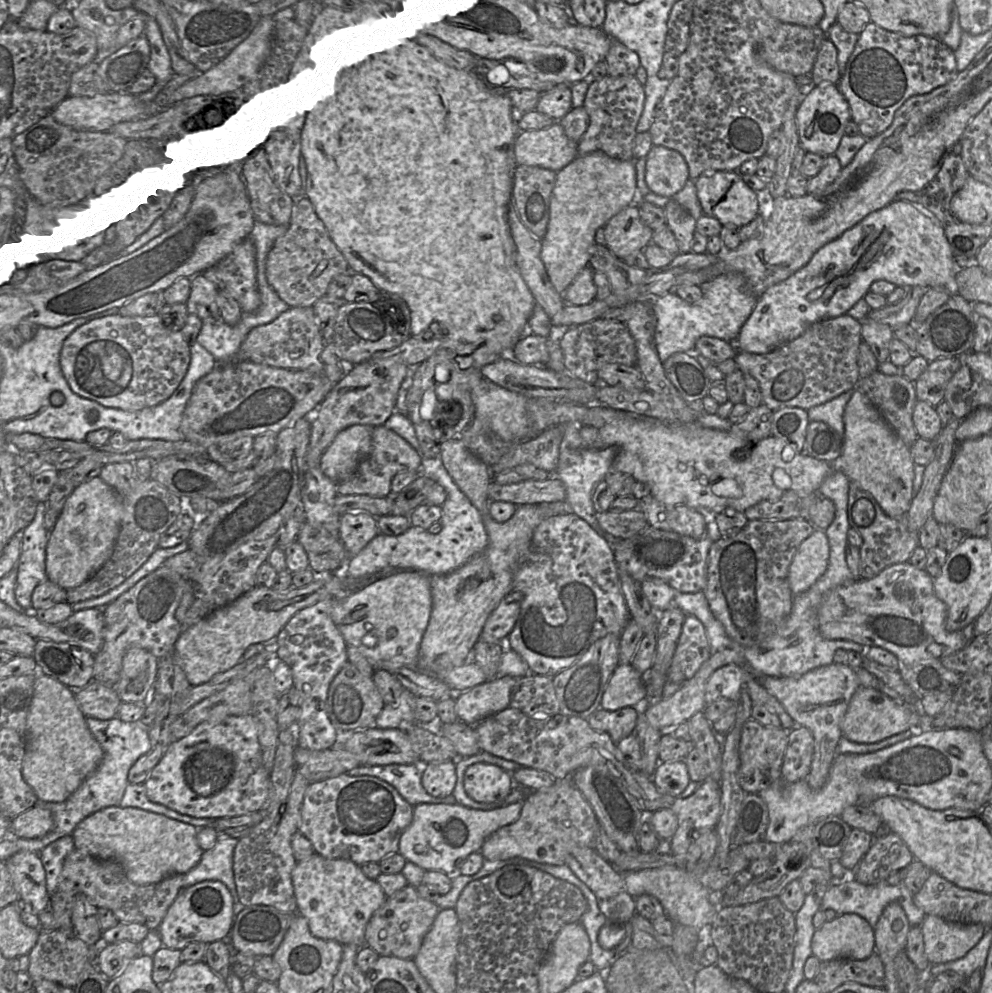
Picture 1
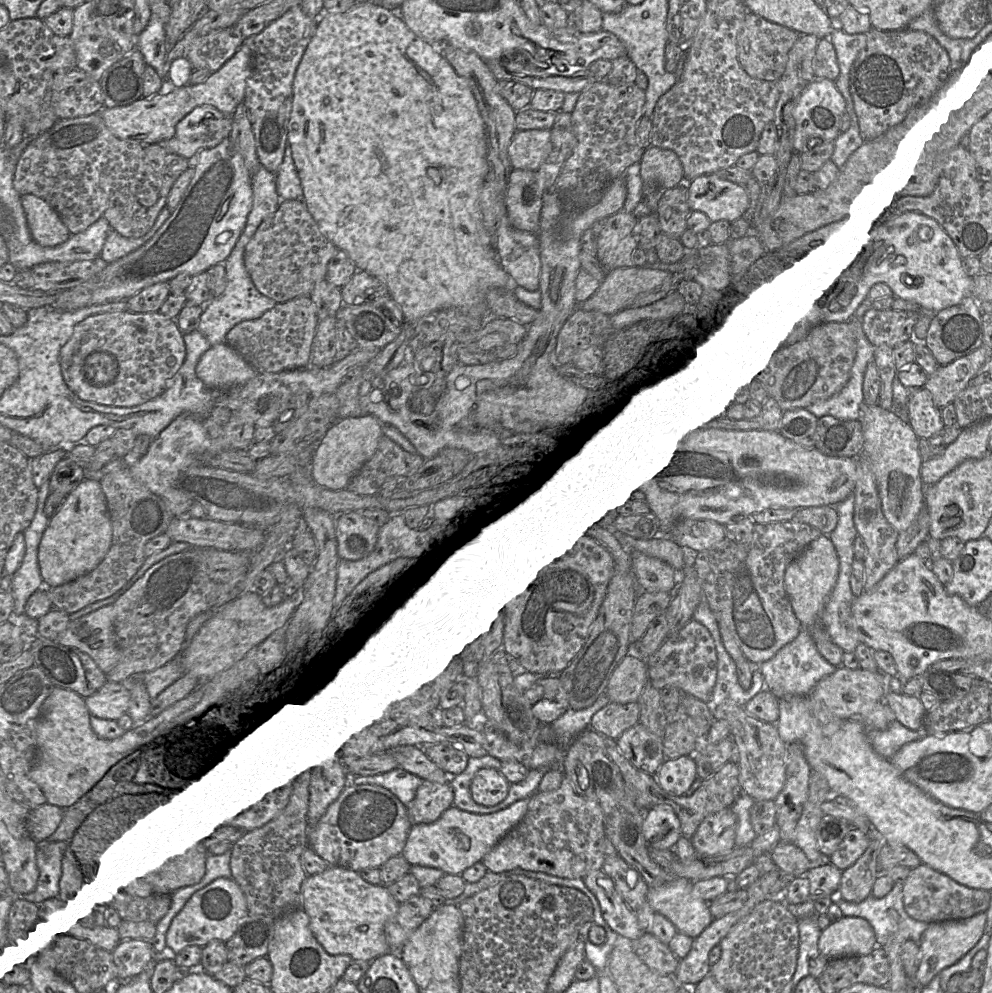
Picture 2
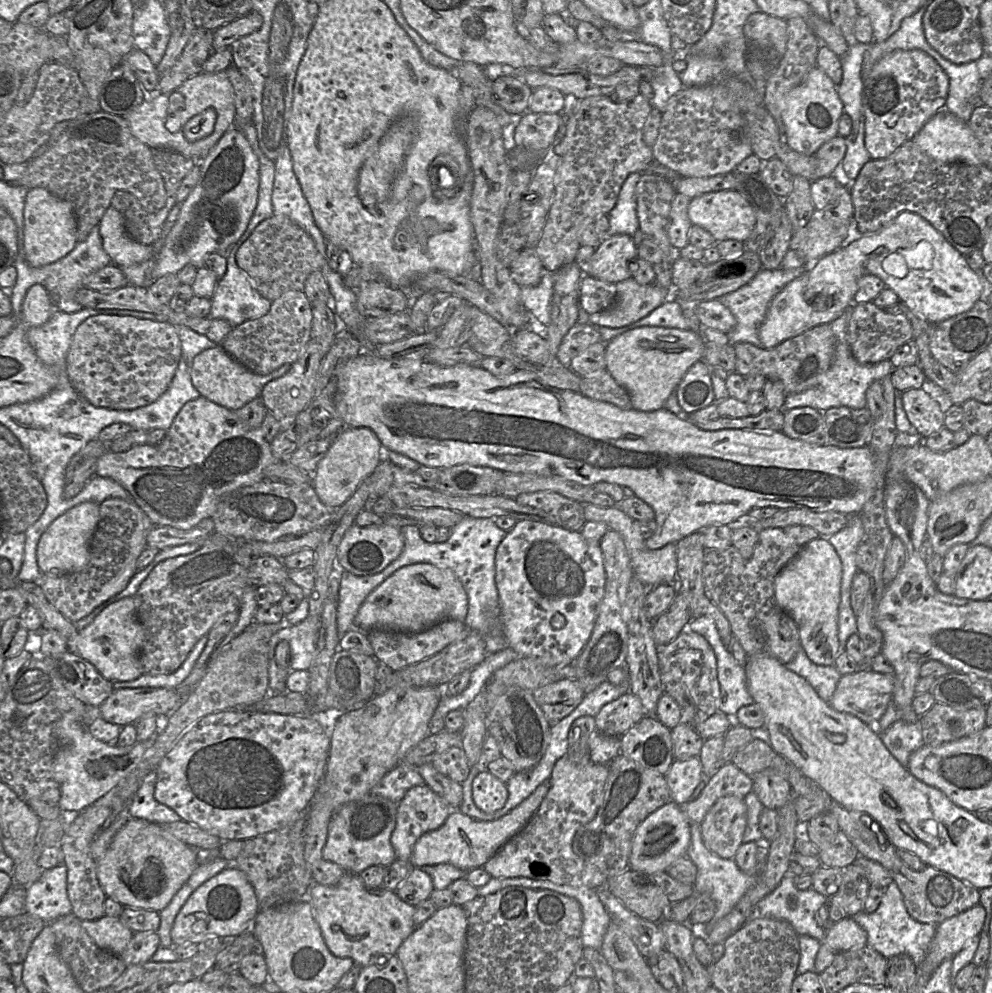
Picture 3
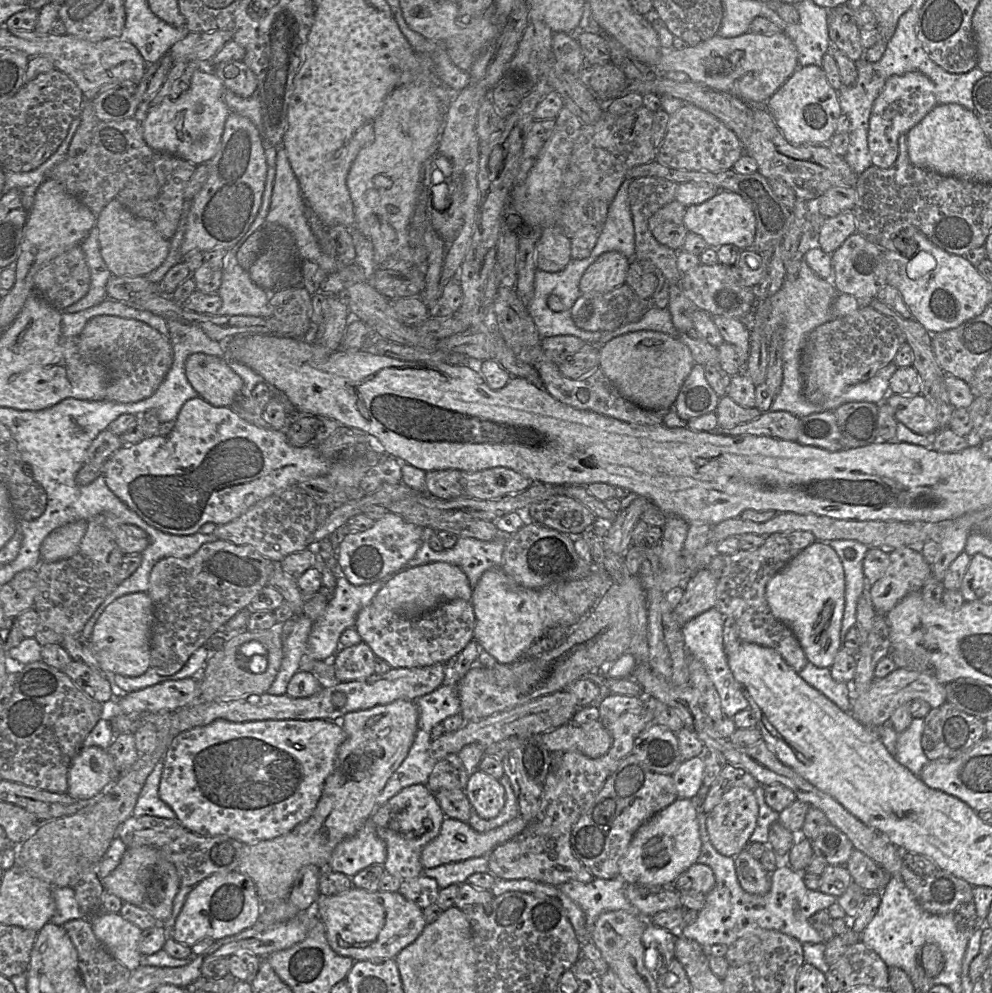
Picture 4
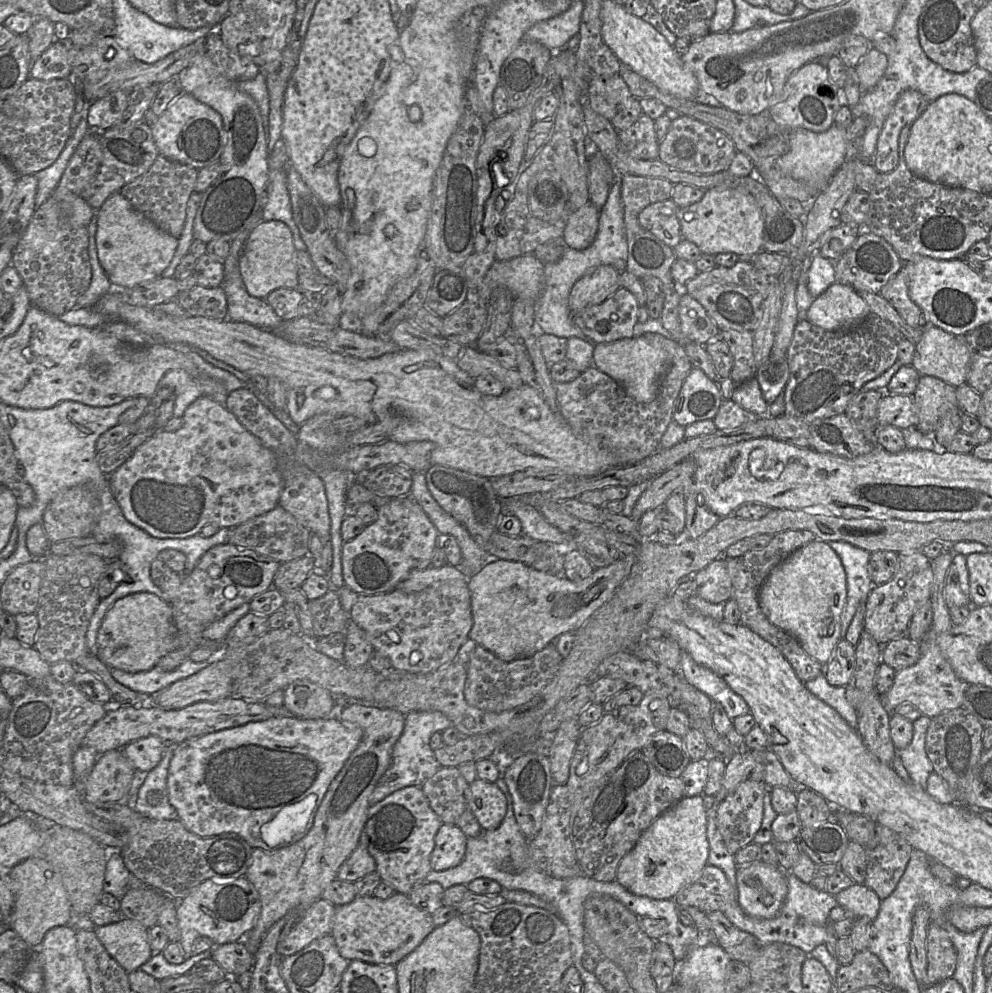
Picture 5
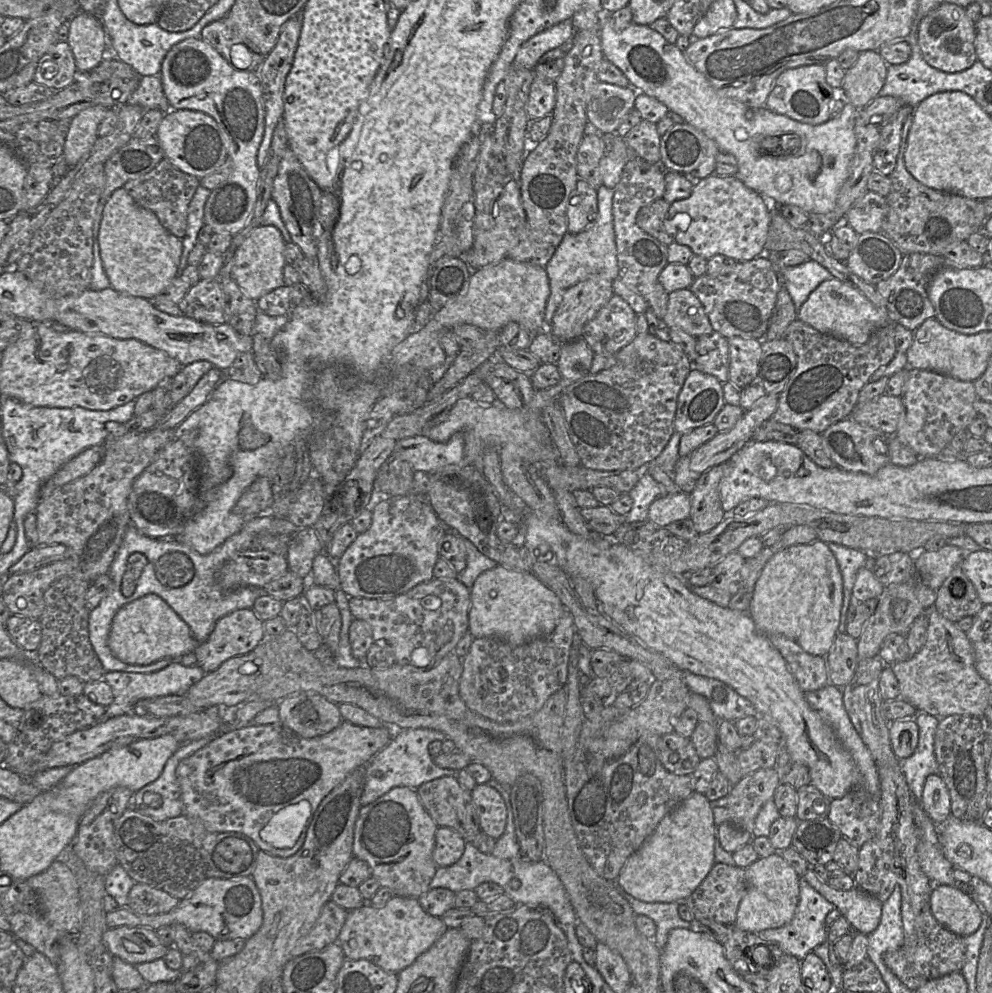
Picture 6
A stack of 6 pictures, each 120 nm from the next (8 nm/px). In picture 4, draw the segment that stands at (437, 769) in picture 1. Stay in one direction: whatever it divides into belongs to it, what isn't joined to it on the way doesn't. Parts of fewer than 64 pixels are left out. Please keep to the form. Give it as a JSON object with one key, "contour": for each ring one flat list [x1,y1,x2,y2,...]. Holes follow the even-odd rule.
{"contour":[[426,784,410,785,385,804,377,806,371,819,378,836,386,844,387,857,383,864,385,872,401,881,421,875,424,870,420,861,422,849,438,836,445,818,435,795]]}

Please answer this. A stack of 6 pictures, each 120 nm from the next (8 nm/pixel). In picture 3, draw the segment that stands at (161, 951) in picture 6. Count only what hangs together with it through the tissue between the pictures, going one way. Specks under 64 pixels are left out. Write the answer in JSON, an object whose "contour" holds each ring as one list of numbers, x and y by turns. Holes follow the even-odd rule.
{"contour":[[103,915,97,920,79,920,81,926,102,949,121,955,134,932,119,917]]}

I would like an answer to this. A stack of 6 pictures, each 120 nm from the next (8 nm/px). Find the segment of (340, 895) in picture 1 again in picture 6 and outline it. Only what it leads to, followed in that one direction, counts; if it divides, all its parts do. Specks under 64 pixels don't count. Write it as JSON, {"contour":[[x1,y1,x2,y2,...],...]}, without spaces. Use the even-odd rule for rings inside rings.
{"contour":[[393,895,383,907,366,902,348,911,338,942,347,959,366,959,385,971,399,973,427,951,448,927,441,919,428,914,415,897]]}

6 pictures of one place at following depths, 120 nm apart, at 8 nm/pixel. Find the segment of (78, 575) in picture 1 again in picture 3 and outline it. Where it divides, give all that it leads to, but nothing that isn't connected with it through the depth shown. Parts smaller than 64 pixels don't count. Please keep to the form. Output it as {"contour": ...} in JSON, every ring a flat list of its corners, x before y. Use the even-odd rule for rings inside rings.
{"contour":[[81,503,56,518,42,534,36,551,37,564,42,574,60,576,82,571,88,564,89,545,99,521,99,504]]}

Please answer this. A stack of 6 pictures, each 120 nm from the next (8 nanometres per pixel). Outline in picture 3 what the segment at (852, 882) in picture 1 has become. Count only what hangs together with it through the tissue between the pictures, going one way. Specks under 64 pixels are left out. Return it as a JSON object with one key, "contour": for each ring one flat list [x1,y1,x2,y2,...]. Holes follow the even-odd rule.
{"contour":[[893,881,887,888,882,901,873,913,860,911,852,918,867,932,867,946,878,951,887,960,899,954,909,955,916,966,925,958,927,950,936,933,935,924,921,923,913,919,904,904,903,895]]}

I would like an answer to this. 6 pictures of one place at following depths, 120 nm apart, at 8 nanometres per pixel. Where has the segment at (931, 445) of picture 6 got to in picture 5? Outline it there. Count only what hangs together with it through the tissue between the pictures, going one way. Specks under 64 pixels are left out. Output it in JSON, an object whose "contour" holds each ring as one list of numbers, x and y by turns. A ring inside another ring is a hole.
{"contour":[[920,376,912,395,918,414,916,429,932,435,940,419,948,412,961,412,956,388,936,377]]}

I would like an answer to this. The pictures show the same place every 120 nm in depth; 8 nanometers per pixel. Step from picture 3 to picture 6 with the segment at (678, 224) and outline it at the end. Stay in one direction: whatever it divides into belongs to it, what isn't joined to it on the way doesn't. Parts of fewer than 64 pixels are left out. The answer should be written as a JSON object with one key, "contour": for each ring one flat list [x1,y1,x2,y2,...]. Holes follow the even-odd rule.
{"contour":[[658,199,640,209,637,214,637,225,665,246,669,246,674,242,665,229,665,219,669,207,670,204,664,199]]}

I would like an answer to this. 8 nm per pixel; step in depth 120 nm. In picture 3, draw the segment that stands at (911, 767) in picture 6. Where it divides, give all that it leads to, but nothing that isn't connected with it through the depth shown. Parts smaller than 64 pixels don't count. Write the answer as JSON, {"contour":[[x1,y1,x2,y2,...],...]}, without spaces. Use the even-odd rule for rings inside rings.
{"contour":[[898,719,880,732,880,736,889,752,906,768,910,755,924,745,919,720,909,722]]}

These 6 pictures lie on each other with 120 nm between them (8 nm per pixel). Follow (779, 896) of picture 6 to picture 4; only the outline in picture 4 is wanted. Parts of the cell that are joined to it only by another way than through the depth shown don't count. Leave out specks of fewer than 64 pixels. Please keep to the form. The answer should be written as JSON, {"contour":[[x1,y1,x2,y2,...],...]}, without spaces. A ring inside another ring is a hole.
{"contour":[[746,849,734,859,738,881,746,892,764,895,770,890,771,876,760,860,755,859]]}

